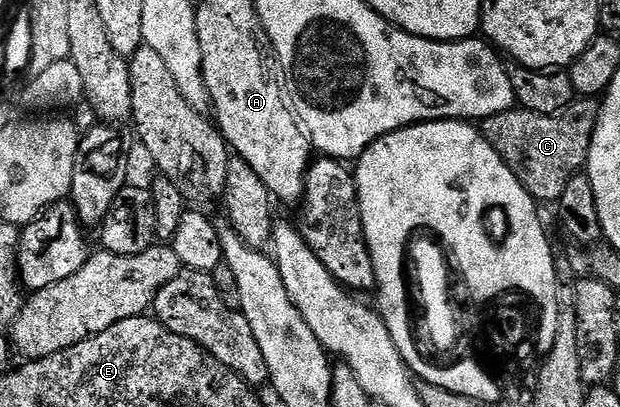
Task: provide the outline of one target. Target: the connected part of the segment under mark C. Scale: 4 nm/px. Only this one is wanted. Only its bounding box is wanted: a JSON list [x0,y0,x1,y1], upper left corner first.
[484,98,601,202]

